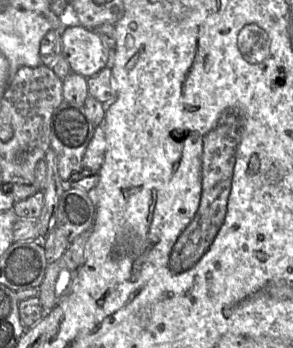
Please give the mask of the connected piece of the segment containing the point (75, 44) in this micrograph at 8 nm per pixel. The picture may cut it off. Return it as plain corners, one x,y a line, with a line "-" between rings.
81,25
64,29
62,55
72,72
86,78
110,66
111,62
111,51
103,44
99,35
93,29

